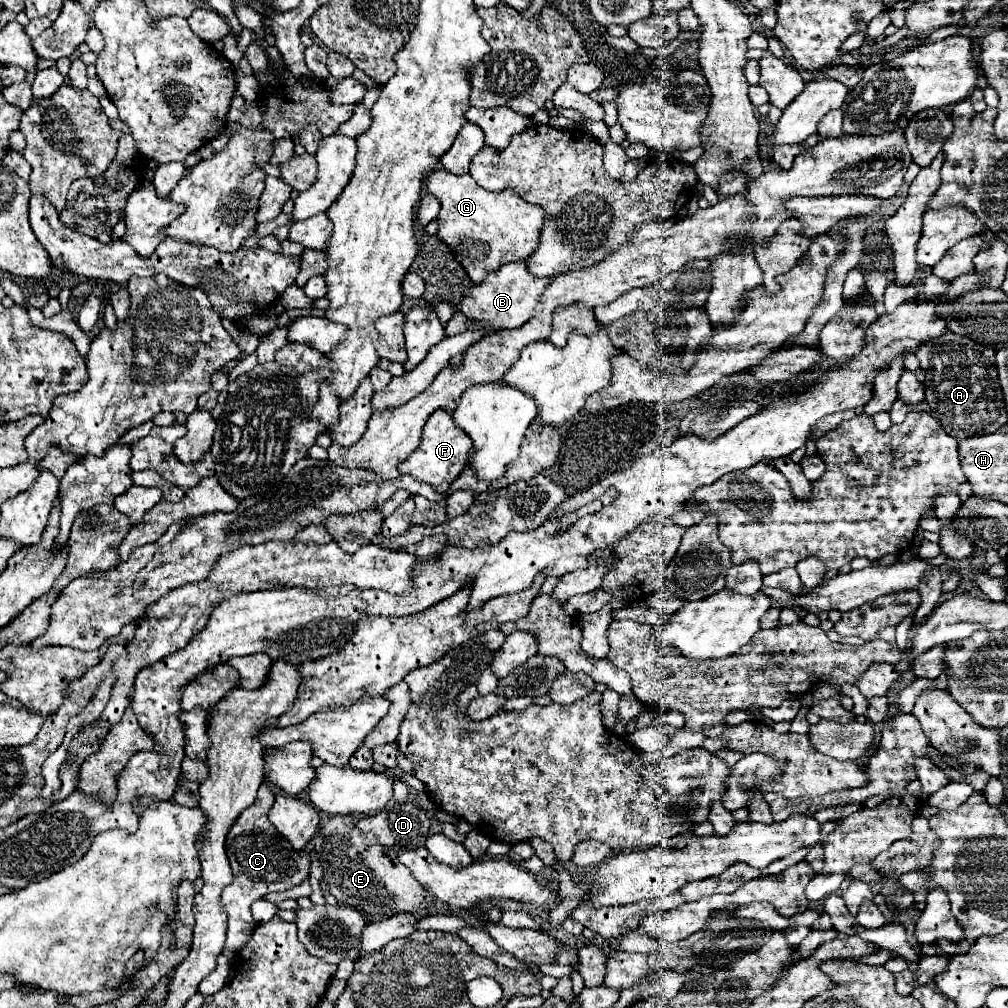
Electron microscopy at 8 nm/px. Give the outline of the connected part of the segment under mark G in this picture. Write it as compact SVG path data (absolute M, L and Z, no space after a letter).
M435 168L427 180L427 190L439 198L439 236L455 252L461 266L473 282L483 282L489 272L511 260L527 260L539 246L545 210L521 200L515 192L489 192L481 188L469 174L451 174L445 168Z

